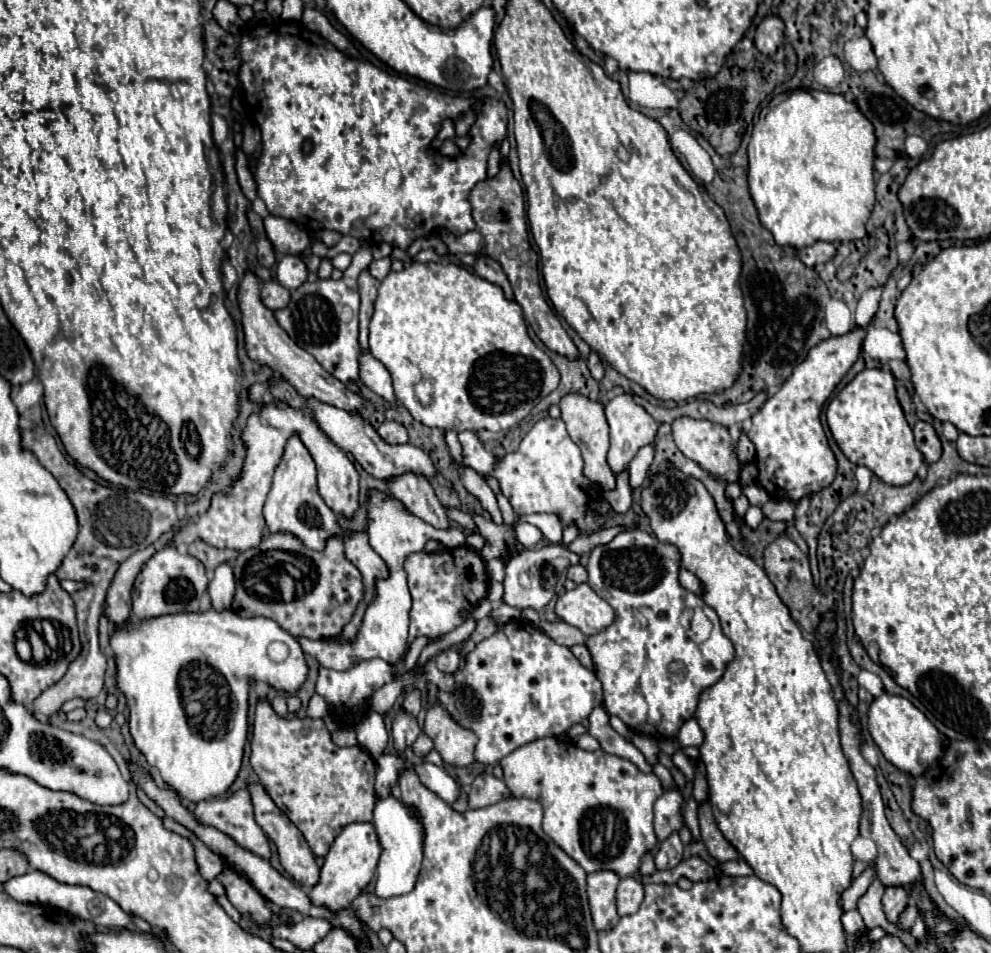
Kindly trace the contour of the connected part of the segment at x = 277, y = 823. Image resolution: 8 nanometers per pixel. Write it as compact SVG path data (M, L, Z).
M248 784L248 790L252 794L252 804L254 804L254 814L256 814L256 822L258 826L274 840L278 854L280 854L280 862L286 868L286 872L300 884L300 886L316 886L320 880L320 868L314 860L314 854L310 850L310 846L306 844L304 836L300 834L300 830L288 820L288 816L284 816L284 812L270 800L270 796L264 792L264 788L260 788L260 784Z

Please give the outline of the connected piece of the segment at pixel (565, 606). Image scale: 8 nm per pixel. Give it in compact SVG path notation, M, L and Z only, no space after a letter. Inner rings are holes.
M578 584L578 588L558 596L554 612L560 620L582 630L586 636L604 630L614 620L612 606L604 602L588 584Z

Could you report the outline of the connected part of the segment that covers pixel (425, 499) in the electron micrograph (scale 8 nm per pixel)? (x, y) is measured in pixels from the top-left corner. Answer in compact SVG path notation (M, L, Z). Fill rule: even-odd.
M400 476L400 480L388 480L388 490L418 518L422 518L424 522L432 524L434 528L440 530L450 530L450 516L446 512L446 508L440 504L440 500L436 498L432 486L428 480L420 480L420 476Z

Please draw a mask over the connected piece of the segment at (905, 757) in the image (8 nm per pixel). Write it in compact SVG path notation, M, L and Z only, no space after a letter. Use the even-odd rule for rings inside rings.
M884 692L882 696L874 698L868 708L868 730L884 758L898 770L912 776L924 774L942 754L940 732L936 730L936 726L910 700L896 694Z

